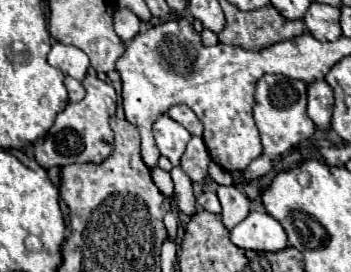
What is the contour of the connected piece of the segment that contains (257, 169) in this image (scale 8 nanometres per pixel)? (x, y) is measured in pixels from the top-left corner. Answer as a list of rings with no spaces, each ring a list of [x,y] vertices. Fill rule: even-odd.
[[[264,75],[256,85],[256,105],[254,105],[254,119],[256,127],[260,131],[262,139],[262,155],[254,159],[248,169],[244,171],[244,179],[250,183],[262,175],[266,175],[272,169],[272,163],[278,155],[292,149],[302,139],[310,139],[316,131],[314,123],[306,115],[306,89],[308,85],[304,81],[290,79],[286,75]]]

